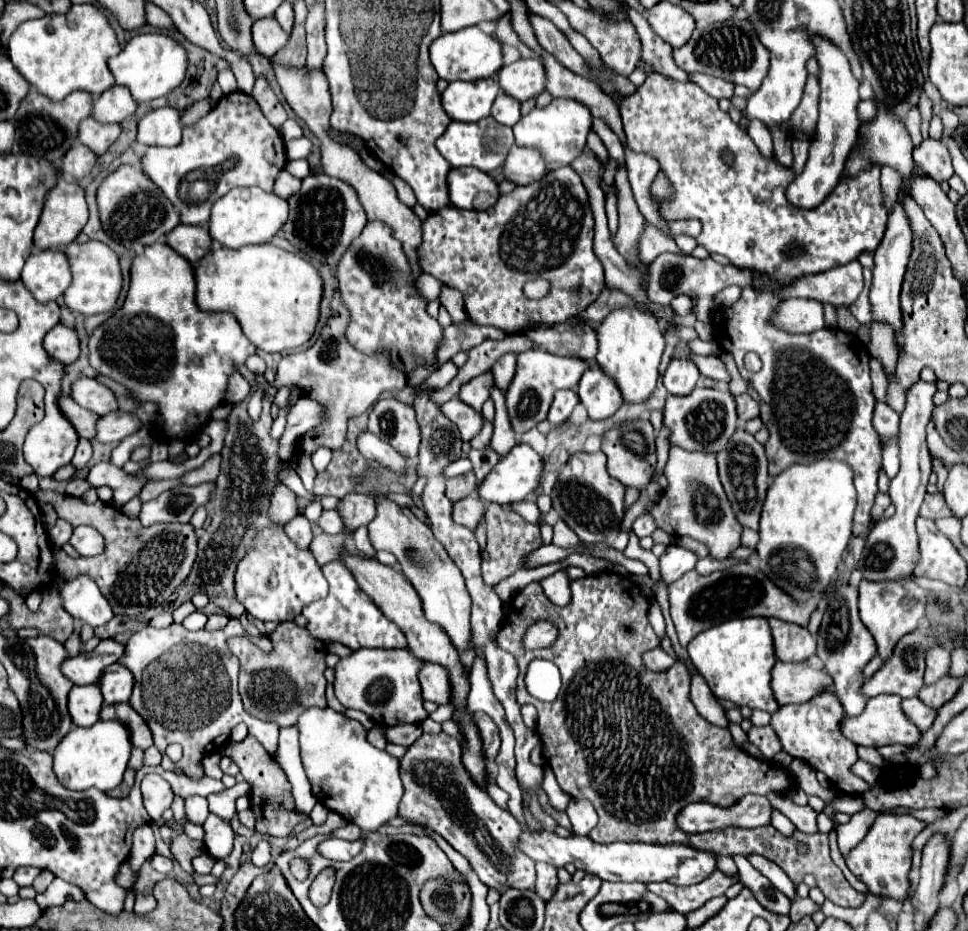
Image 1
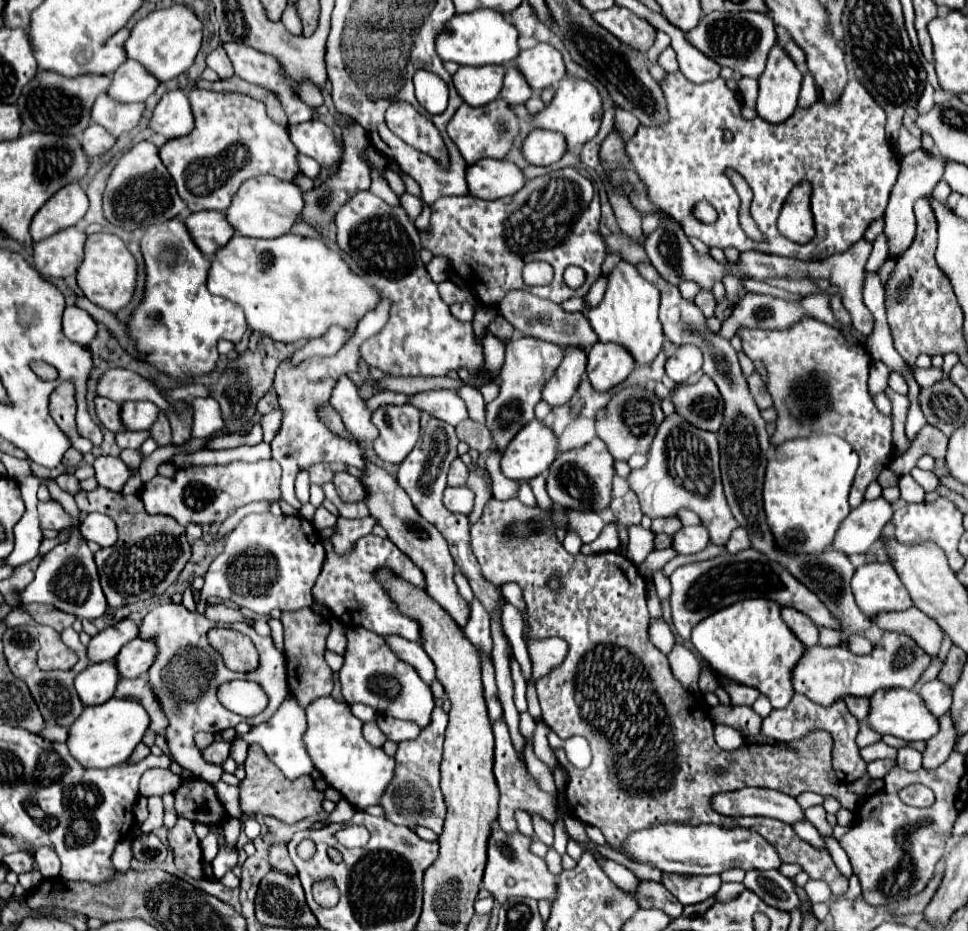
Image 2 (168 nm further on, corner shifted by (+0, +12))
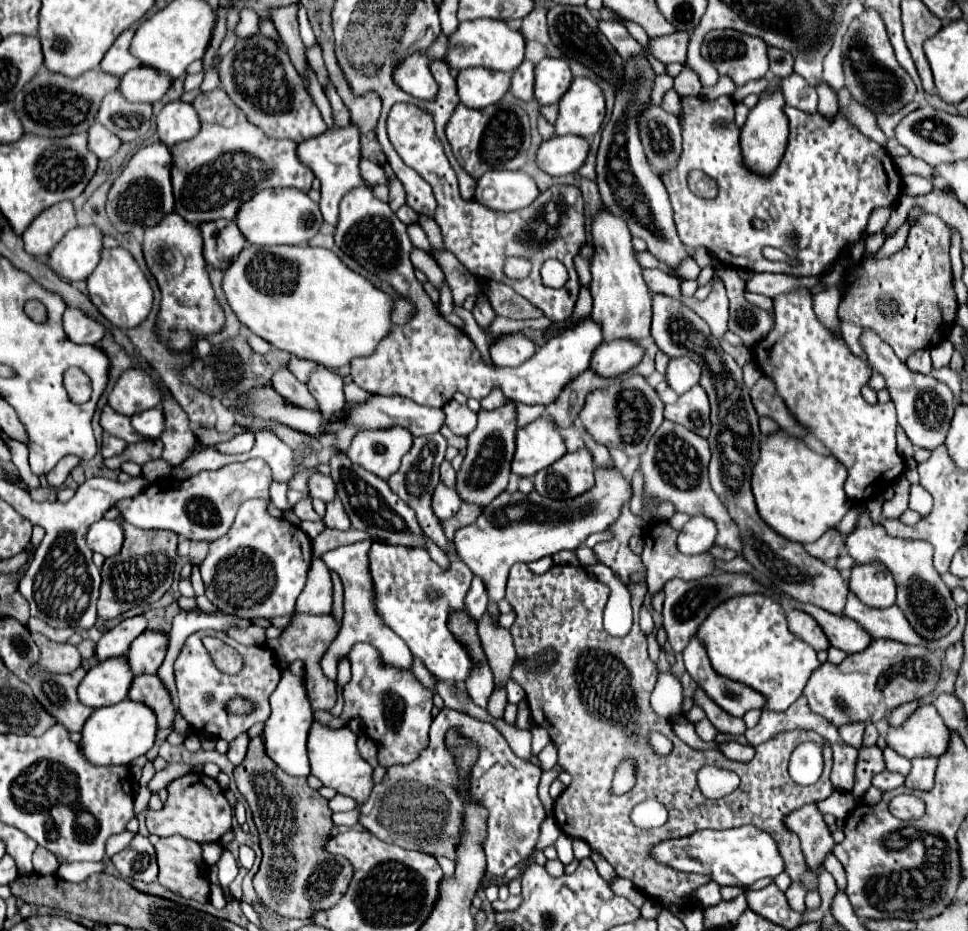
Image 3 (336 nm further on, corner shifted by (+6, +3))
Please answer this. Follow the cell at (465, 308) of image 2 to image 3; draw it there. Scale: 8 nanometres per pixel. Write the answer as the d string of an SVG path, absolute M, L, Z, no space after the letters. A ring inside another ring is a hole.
M445 281L445 284L438 290L440 293L439 310L441 310L441 314L443 314L443 316L453 314L455 304L453 304L453 296L447 282Z

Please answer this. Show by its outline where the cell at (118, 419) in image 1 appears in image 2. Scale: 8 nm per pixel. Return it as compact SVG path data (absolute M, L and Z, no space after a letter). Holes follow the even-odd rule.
M137 401L137 403L123 403L121 405L121 419L129 431L143 431L143 429L133 429L133 427L145 427L151 429L159 415L159 409L151 401Z

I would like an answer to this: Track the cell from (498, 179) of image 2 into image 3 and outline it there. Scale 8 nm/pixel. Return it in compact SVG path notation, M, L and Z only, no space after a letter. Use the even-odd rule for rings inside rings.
M487 172L477 180L475 200L491 210L511 212L529 206L539 196L539 190L531 176L525 172Z

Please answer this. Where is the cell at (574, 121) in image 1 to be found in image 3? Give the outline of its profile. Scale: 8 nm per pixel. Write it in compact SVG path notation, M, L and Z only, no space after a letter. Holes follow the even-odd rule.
M573 78L571 88L559 100L555 134L575 134L591 140L605 118L605 98L601 88L589 78Z

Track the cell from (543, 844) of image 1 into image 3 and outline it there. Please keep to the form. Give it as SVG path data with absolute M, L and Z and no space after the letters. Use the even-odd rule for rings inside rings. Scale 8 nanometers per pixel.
M741 826L729 830L697 830L685 838L661 840L651 850L653 860L667 864L679 872L705 874L719 886L751 886L753 882L783 872L783 860L775 840L757 826Z

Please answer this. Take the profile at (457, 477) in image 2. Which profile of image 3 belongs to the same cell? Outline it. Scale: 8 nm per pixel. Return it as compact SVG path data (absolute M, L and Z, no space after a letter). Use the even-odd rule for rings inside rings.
M445 460L443 464L441 464L441 482L445 484L445 486L449 486L449 488L453 488L455 486L455 470L453 470L453 466Z

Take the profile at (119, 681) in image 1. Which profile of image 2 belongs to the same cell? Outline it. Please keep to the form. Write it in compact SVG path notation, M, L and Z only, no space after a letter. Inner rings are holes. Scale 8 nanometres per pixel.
M135 637L121 649L115 661L121 677L135 679L149 671L149 667L155 663L155 657L157 657L157 645L153 643L153 639Z

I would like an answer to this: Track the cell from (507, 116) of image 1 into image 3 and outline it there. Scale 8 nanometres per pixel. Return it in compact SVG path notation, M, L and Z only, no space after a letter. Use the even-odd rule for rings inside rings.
M523 62L515 70L515 74L511 78L509 92L515 98L523 100L523 102L531 102L533 100L533 64L531 62Z

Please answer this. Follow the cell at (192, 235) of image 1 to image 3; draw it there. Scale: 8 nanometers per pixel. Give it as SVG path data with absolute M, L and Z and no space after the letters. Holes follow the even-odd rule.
M215 220L199 226L203 236L203 258L213 268L223 268L245 246L245 238L233 220Z

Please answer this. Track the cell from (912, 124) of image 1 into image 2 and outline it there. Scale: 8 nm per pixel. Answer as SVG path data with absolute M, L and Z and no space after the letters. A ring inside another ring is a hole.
M901 127L901 133L899 133L899 139L897 139L895 145L897 145L897 151L905 157L911 151L917 151L921 147L921 141L917 137L913 137L905 127Z

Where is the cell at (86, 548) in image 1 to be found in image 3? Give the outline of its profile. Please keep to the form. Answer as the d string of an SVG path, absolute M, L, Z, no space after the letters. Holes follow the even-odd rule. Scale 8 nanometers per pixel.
M101 518L99 522L91 524L87 532L87 546L93 552L99 552L105 558L109 558L121 550L121 544L123 544L123 530L117 520Z

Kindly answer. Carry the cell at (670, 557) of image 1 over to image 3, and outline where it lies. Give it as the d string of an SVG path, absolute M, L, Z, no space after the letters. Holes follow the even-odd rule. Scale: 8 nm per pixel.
M695 516L683 526L677 538L677 548L679 552L689 554L689 556L709 552L709 548L713 546L715 534L717 534L715 522L711 522L705 516Z

